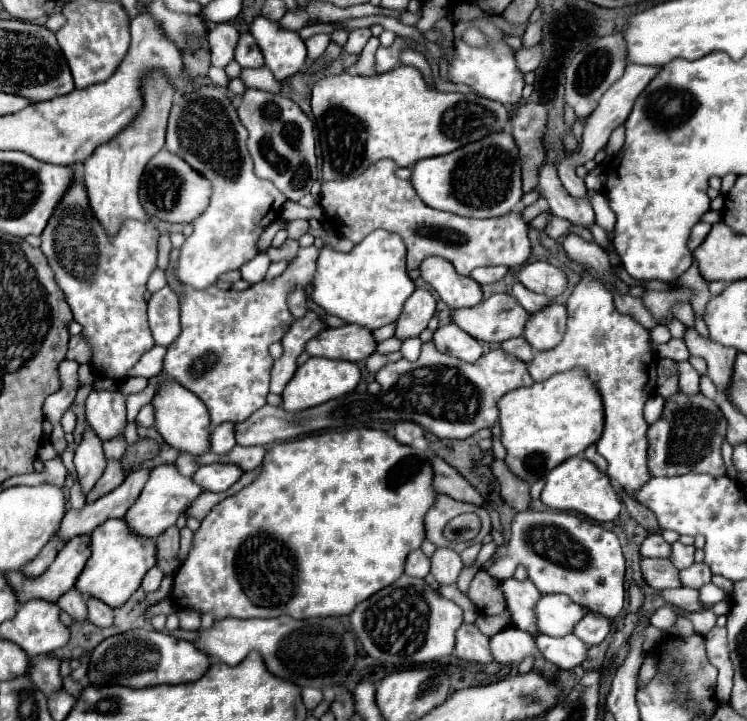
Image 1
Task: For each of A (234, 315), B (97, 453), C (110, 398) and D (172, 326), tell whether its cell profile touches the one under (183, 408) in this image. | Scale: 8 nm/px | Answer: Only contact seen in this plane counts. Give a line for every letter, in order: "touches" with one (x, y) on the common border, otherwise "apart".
A: touches (194, 396)
B: apart
C: apart
D: apart

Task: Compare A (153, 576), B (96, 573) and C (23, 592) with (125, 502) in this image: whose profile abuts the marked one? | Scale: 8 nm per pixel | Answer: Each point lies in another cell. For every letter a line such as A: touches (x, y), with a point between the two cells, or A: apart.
A: apart
B: touches (105, 521)
C: touches (78, 535)

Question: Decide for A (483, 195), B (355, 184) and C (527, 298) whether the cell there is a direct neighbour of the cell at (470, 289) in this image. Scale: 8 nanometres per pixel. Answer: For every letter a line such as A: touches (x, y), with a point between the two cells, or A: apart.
A: apart
B: touches (446, 260)
C: apart

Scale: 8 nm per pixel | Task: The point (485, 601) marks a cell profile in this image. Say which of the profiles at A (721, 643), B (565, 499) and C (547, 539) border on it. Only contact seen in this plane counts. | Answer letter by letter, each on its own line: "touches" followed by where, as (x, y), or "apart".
A: apart
B: apart
C: touches (491, 575)

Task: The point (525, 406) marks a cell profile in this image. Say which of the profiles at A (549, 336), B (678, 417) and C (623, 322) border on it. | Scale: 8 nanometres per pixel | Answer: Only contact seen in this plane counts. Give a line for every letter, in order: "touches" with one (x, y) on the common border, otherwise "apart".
A: apart
B: apart
C: touches (593, 385)

